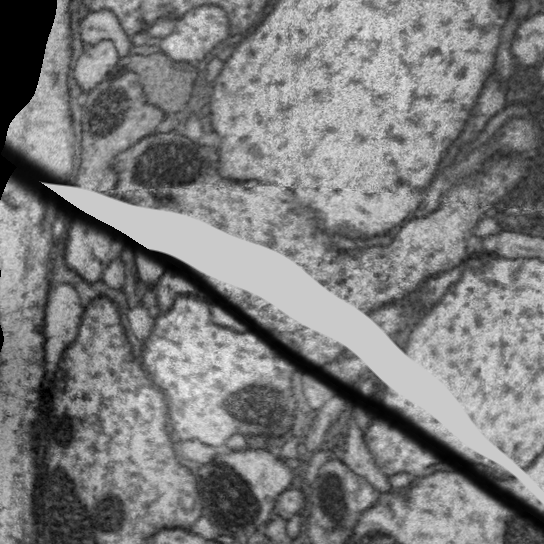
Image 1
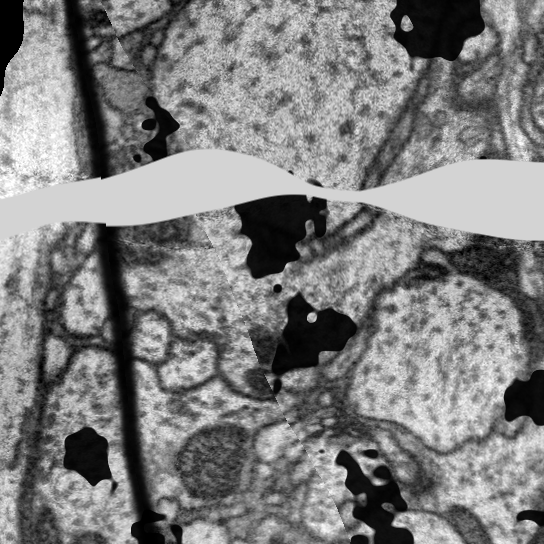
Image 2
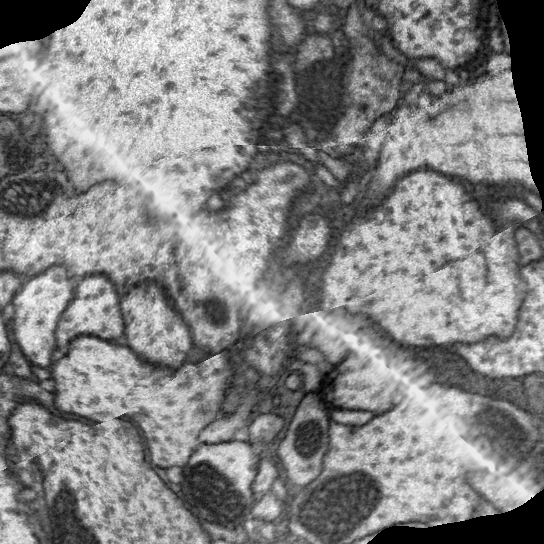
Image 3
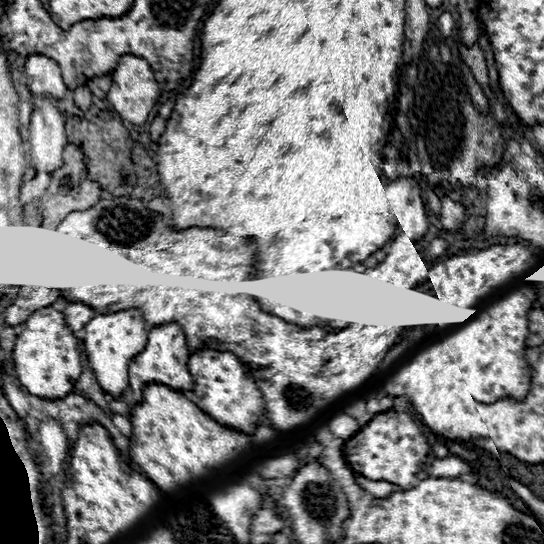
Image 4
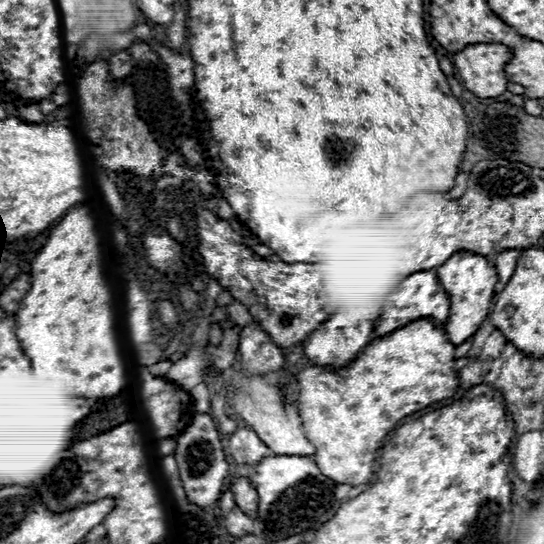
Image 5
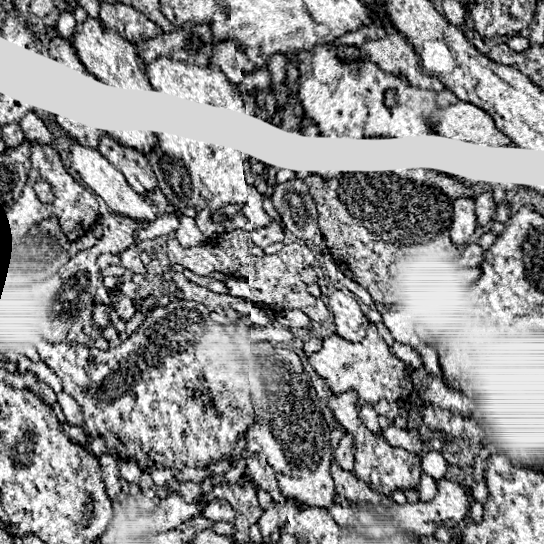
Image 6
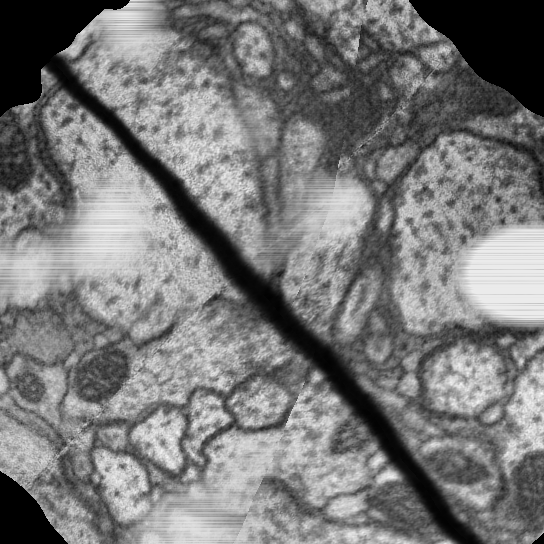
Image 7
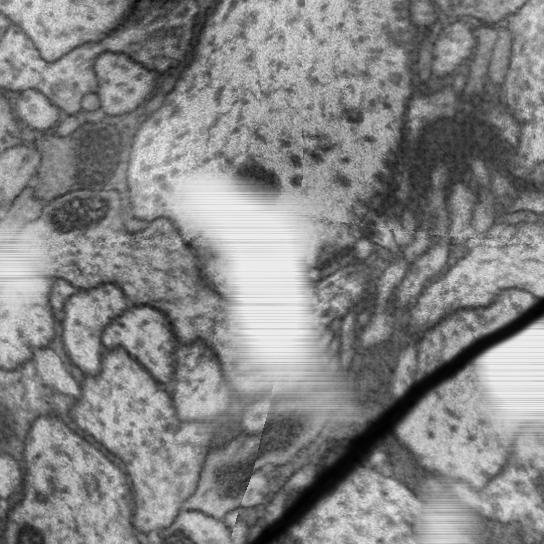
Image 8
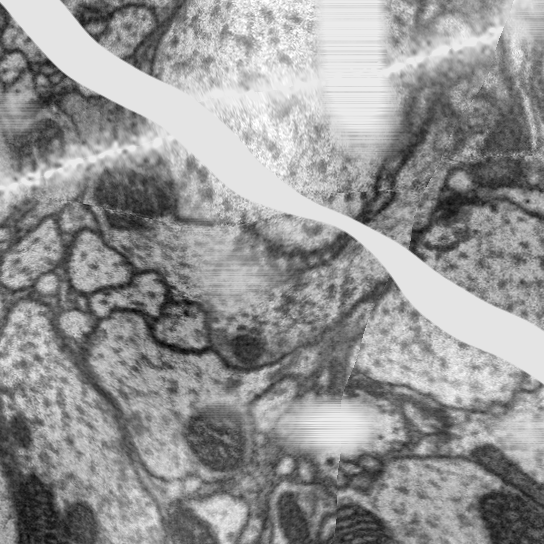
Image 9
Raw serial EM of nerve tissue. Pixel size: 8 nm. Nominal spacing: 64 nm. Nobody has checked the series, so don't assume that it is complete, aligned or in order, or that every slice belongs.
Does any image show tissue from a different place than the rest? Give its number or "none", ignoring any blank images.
6

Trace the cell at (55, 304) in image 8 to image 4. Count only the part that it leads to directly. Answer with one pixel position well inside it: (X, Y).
(78, 315)

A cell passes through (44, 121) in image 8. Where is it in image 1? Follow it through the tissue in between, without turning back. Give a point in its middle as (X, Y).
(100, 25)

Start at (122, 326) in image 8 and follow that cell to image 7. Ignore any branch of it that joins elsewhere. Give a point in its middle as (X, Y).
(209, 417)

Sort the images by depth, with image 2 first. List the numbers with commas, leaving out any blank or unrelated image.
2, 9, 1, 7, 4, 3, 5, 8

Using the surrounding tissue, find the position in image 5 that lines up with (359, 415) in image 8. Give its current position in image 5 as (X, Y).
(175, 357)

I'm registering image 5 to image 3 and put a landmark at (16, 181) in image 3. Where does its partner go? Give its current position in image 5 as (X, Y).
(503, 167)

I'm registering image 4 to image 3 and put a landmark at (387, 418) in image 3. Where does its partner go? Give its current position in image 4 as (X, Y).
(405, 495)

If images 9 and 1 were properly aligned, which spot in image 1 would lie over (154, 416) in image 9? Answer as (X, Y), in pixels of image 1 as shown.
(203, 397)

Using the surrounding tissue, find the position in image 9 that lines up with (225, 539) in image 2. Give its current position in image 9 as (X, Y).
(246, 518)

